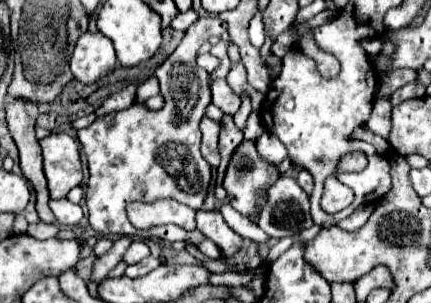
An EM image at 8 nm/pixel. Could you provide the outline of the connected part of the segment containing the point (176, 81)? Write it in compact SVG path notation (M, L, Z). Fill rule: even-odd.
M207 16L207 18L199 18L185 32L185 38L177 46L177 50L155 70L155 76L161 84L161 96L165 98L165 106L161 110L153 112L145 104L135 104L117 114L97 118L89 128L83 128L77 132L77 140L81 142L81 148L89 162L89 182L87 182L87 190L85 190L85 202L89 208L89 222L95 232L99 232L103 236L107 236L107 234L115 234L115 236L125 234L125 236L141 236L141 238L157 236L157 238L169 242L189 239L199 246L199 250L207 258L223 258L223 254L219 254L219 248L215 246L215 242L205 238L197 229L188 232L177 225L169 224L155 226L151 230L135 230L135 226L131 226L129 218L125 216L125 206L135 200L155 202L161 198L173 198L193 210L199 210L203 206L203 200L207 196L207 188L211 182L211 166L199 152L199 142L201 142L199 122L205 114L207 104L211 102L211 90L209 90L209 74L201 66L197 66L195 56L197 56L199 48L203 46L203 42L207 42L211 36L219 36L225 30L227 30L227 22L223 22L221 18Z

